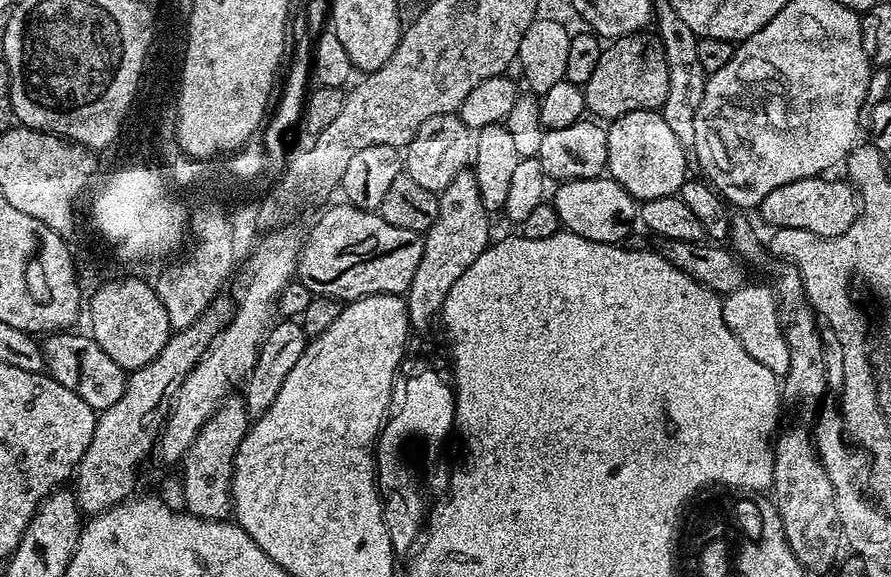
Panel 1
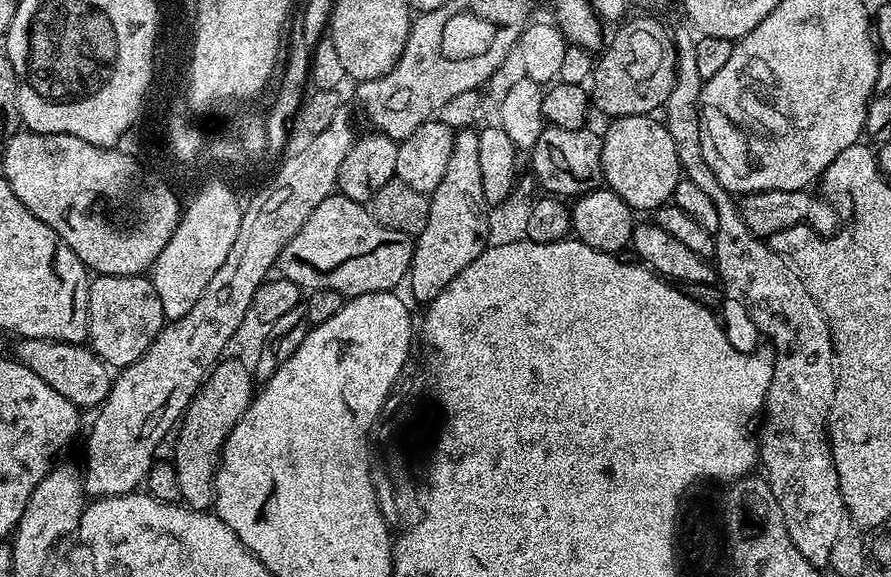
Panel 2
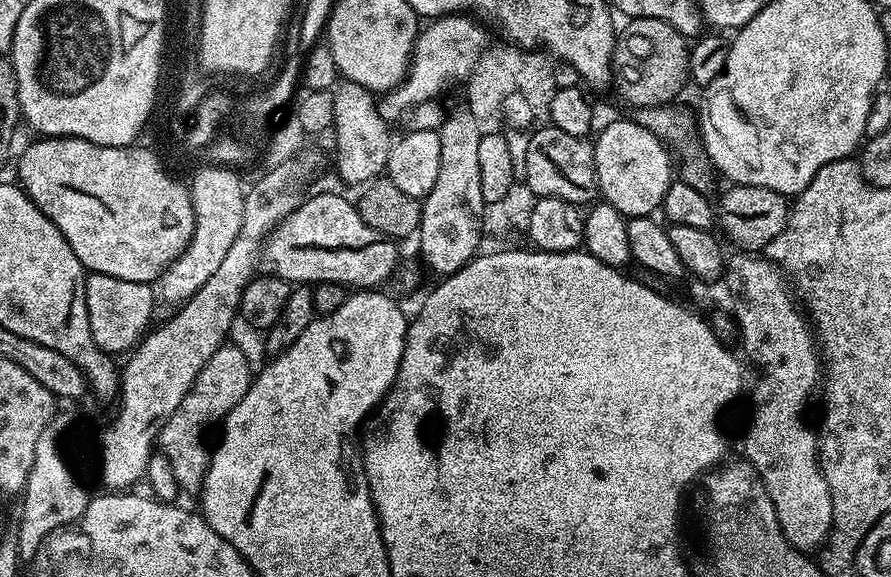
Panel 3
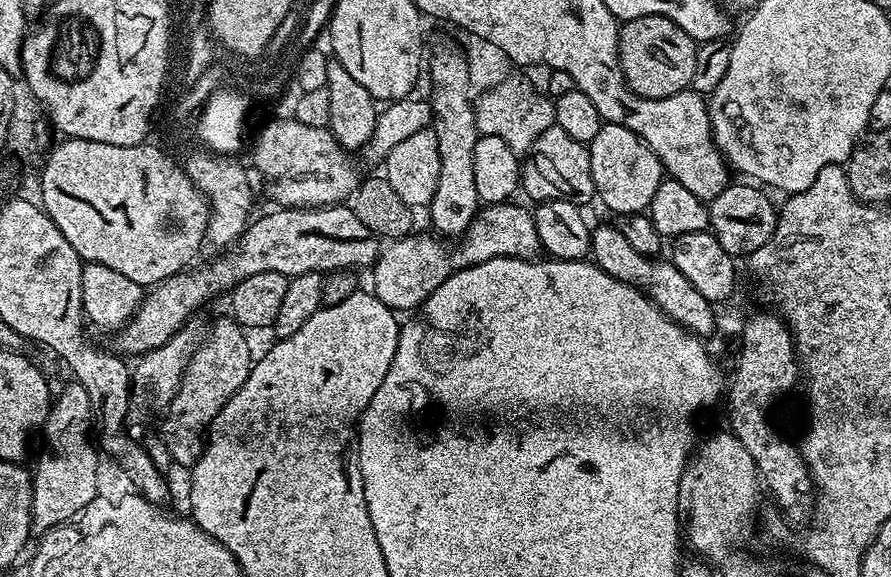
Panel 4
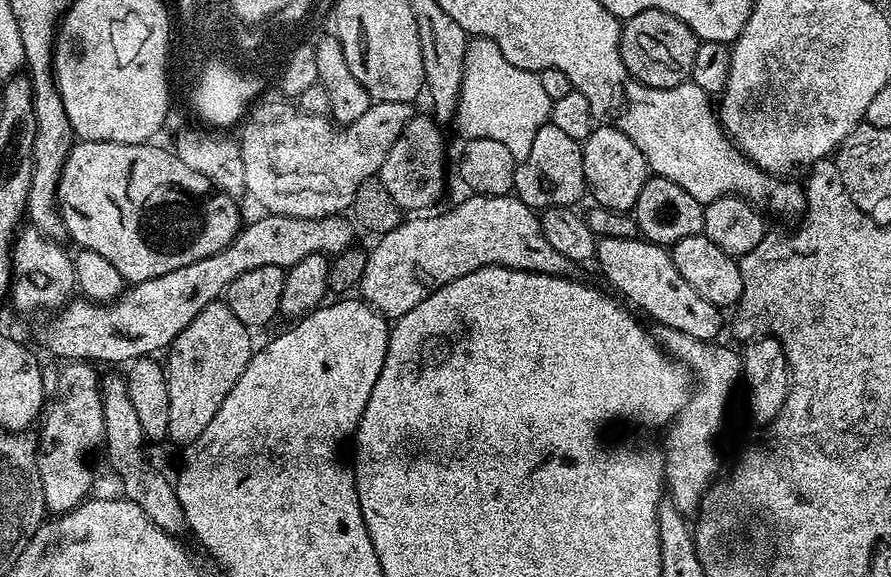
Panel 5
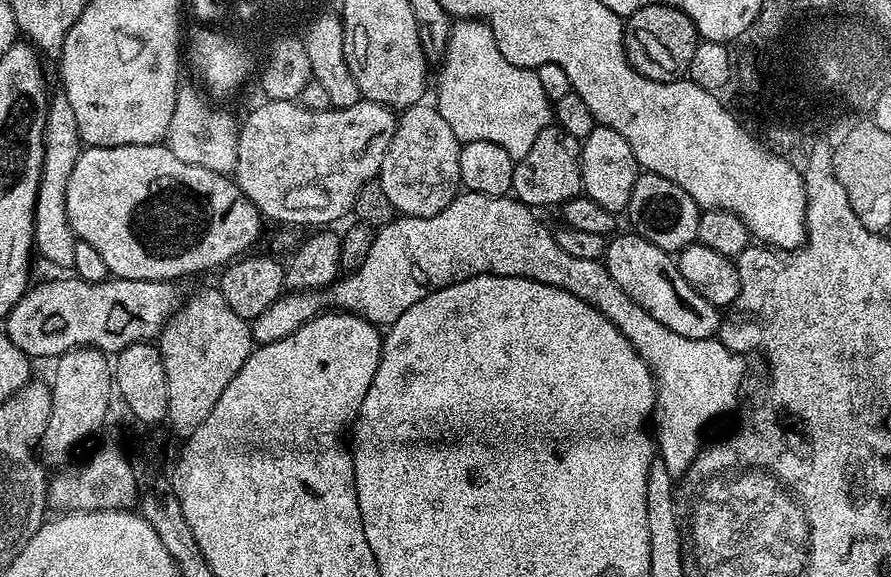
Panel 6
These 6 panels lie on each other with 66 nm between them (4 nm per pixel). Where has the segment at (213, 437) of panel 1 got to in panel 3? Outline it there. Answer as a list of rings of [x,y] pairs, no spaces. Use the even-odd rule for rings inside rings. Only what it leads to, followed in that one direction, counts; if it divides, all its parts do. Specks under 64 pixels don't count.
[[[225,342],[202,366],[198,378],[190,386],[186,398],[182,398],[182,406],[170,414],[166,426],[162,426],[158,437],[158,448],[170,460],[171,469],[177,479],[181,493],[199,493],[204,486],[204,475],[210,459],[209,445],[204,445],[204,431],[211,424],[219,425],[225,416],[242,402],[246,390],[254,379],[254,368],[248,365],[248,356],[233,342]]]

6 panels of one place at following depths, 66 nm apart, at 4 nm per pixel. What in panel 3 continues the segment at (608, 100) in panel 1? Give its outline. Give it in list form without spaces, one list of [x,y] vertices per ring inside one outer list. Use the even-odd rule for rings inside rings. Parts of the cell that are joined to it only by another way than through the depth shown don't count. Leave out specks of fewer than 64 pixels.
[[[632,18],[625,28],[619,29],[616,45],[612,51],[612,84],[616,92],[629,104],[632,110],[637,108],[662,108],[673,103],[672,100],[689,83],[688,50],[689,41],[674,26],[658,18]]]

